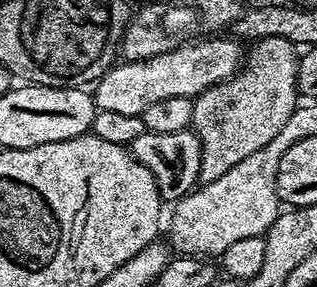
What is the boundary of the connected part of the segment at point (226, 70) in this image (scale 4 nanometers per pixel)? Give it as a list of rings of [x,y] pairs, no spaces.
[[[201,38],[166,54],[158,54],[145,60],[124,60],[113,63],[112,67],[95,81],[94,99],[96,107],[102,111],[114,111],[126,115],[143,117],[146,106],[165,98],[195,97],[205,92],[211,84],[221,84],[229,80],[242,67],[242,48],[235,39]]]

